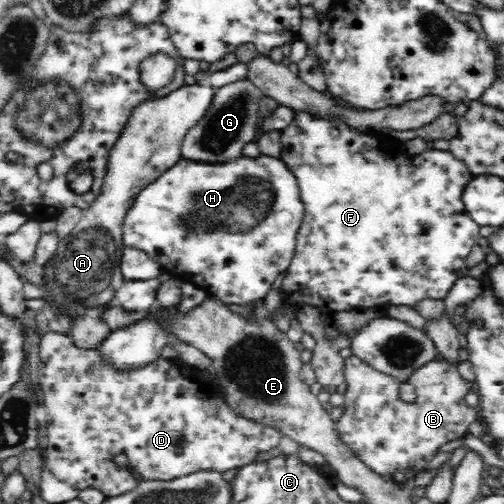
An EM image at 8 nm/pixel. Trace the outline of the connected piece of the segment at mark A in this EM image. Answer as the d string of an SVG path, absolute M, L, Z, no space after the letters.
M204 82L194 83L193 85L184 85L178 90L166 95L164 98L152 98L152 100L142 102L130 116L130 122L126 126L122 136L118 138L118 143L110 152L109 172L106 174L105 184L102 186L102 192L97 200L92 202L90 208L83 210L78 224L73 228L64 240L59 241L56 254L49 261L47 267L45 290L48 296L45 301L51 304L53 308L61 308L63 317L70 320L72 312L76 310L78 305L90 306L94 304L94 300L90 300L90 296L110 288L110 298L112 298L112 290L116 290L120 286L120 282L124 282L120 270L120 260L122 260L122 252L125 246L122 244L122 223L126 216L126 211L131 205L133 198L147 184L150 184L163 170L172 166L180 154L180 145L190 128L193 128L206 112L213 105L214 94L216 89Z

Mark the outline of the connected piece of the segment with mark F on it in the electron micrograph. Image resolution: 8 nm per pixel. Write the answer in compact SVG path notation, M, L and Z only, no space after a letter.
M293 110L293 119L290 126L284 128L280 134L280 156L279 159L286 163L287 169L296 177L299 195L303 202L304 214L296 233L296 242L290 264L284 271L282 284L278 286L282 306L291 309L302 306L313 306L317 308L326 323L327 318L334 314L350 312L350 310L366 310L366 308L378 308L378 306L408 306L414 307L426 298L444 301L448 292L454 288L456 280L460 278L460 268L466 266L466 258L474 244L482 244L482 238L478 230L480 225L474 221L472 215L466 210L463 201L463 192L475 175L470 172L467 164L461 158L456 157L452 151L424 150L416 156L401 155L394 151L394 141L382 141L375 139L372 133L366 134L357 130L346 122L342 114L320 115L313 111Z

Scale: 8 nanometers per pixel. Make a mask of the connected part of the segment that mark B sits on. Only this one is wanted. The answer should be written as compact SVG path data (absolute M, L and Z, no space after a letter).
M356 356L344 359L343 377L342 383L346 384L346 392L344 392L342 414L335 422L335 432L345 448L350 450L362 465L395 483L405 483L427 470L438 448L464 436L469 432L468 426L478 420L476 406L466 404L466 396L471 390L472 383L459 374L457 364L435 360L416 368L408 379L414 386L414 394L416 394L414 402L404 402L400 398L401 379L372 369Z

